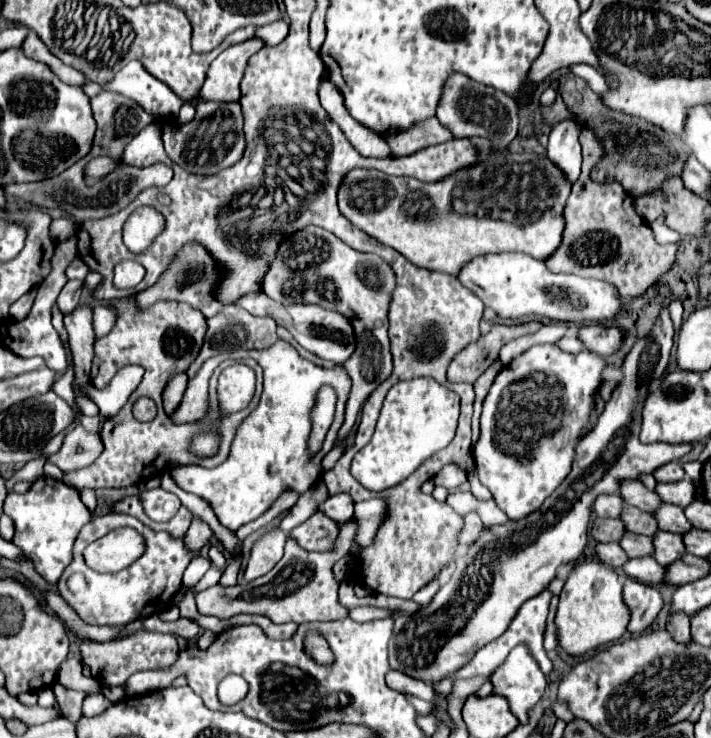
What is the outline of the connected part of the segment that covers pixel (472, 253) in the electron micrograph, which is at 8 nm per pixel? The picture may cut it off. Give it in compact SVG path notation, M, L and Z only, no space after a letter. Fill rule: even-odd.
M497 144L487 158L477 160L475 164L465 166L437 182L421 182L417 178L387 176L377 170L353 168L343 178L337 200L343 216L351 224L357 224L365 234L397 250L399 254L409 256L415 266L455 276L463 264L487 252L525 252L537 260L545 260L561 244L563 208L569 192L571 186L547 160L547 156L513 154L507 144ZM425 200L429 204L427 212L423 210Z

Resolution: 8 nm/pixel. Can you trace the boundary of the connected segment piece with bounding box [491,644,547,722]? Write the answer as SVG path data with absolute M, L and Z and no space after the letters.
M525 644L511 650L511 656L495 668L491 684L495 694L509 700L509 708L519 722L527 722L527 708L537 704L547 688L547 680L535 660L531 660L531 652L527 652Z

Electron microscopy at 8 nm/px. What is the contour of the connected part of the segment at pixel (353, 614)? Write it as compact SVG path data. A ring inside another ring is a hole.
M361 606L349 609L349 618L357 620L357 622L369 622L375 618L389 618L391 612L389 610L381 610L381 608Z

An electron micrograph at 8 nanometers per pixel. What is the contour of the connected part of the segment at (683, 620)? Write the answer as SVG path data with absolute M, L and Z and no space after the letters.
M671 612L667 616L667 632L675 642L691 642L689 634L689 616L685 612Z

